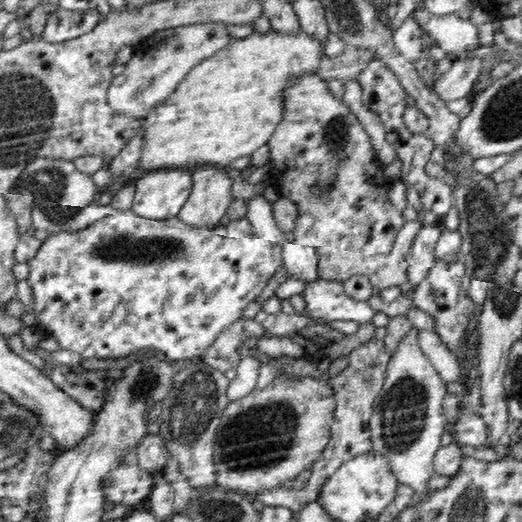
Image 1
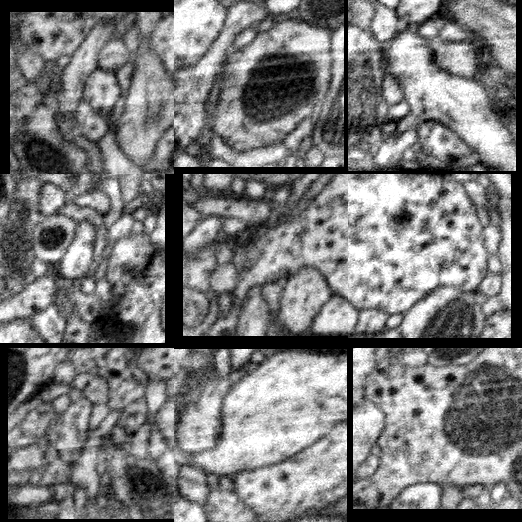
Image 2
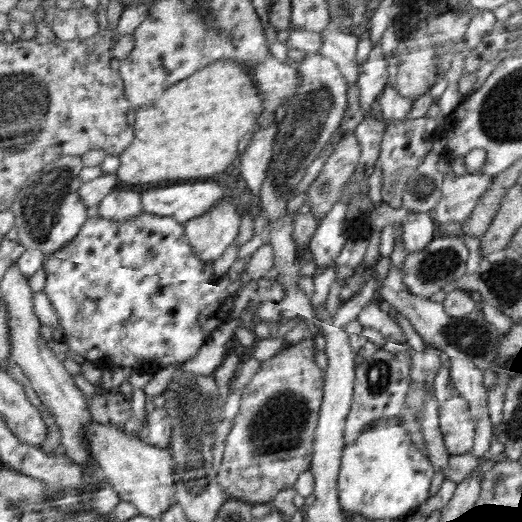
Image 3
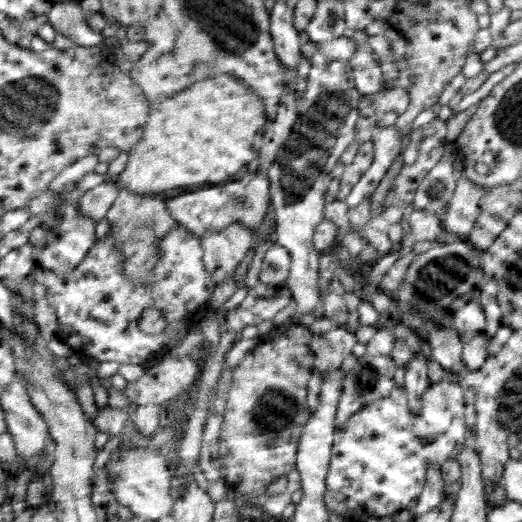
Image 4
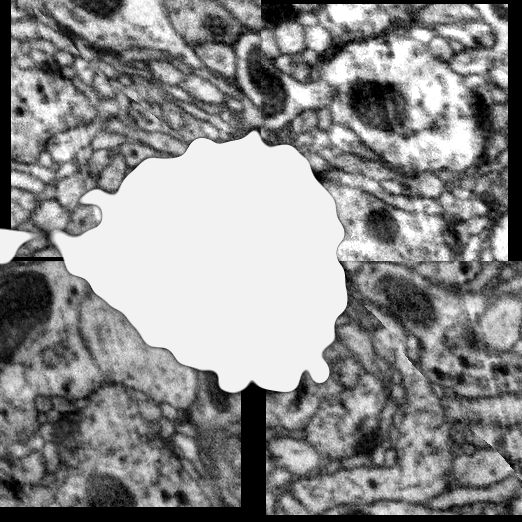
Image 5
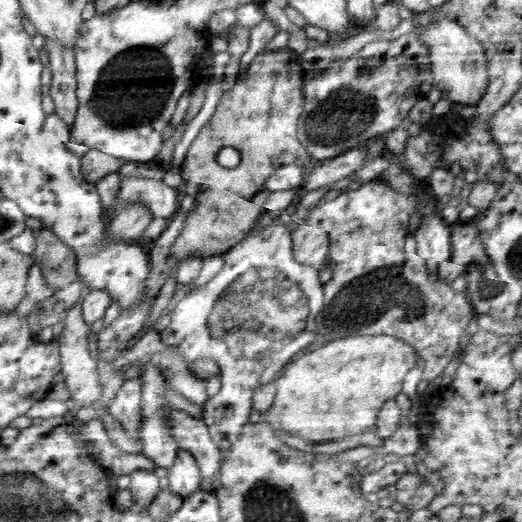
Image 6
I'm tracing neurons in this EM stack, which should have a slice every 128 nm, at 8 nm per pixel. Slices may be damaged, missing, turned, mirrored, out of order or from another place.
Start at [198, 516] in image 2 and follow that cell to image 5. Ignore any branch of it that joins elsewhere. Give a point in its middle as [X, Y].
[50, 215]

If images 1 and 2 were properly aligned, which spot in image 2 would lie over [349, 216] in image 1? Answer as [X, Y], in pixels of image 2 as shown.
[148, 287]

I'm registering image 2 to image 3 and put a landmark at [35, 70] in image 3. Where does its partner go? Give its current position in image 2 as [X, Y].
[460, 455]

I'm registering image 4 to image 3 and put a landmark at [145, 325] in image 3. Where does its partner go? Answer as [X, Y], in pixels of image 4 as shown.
[132, 322]

